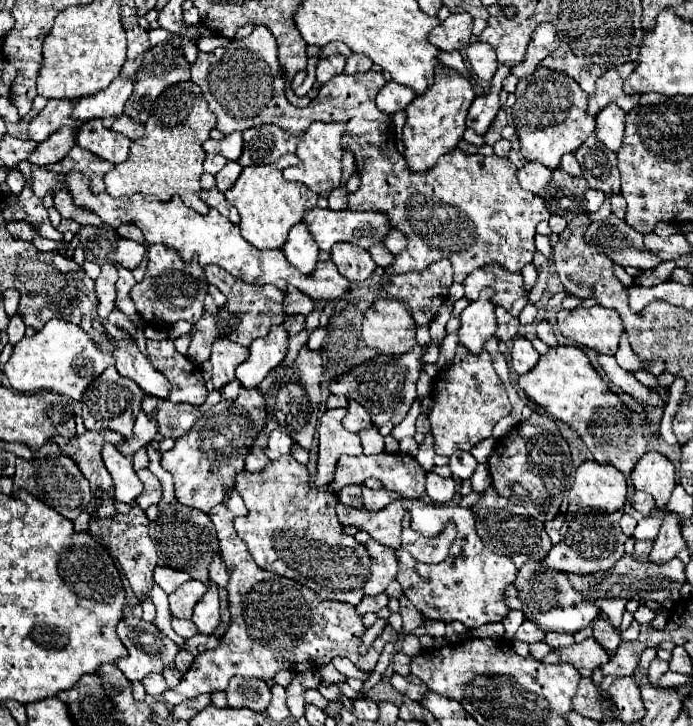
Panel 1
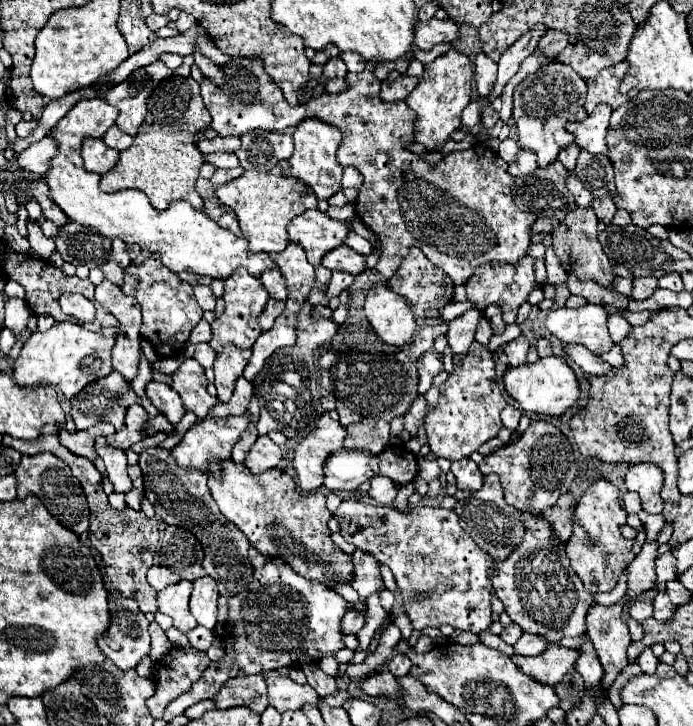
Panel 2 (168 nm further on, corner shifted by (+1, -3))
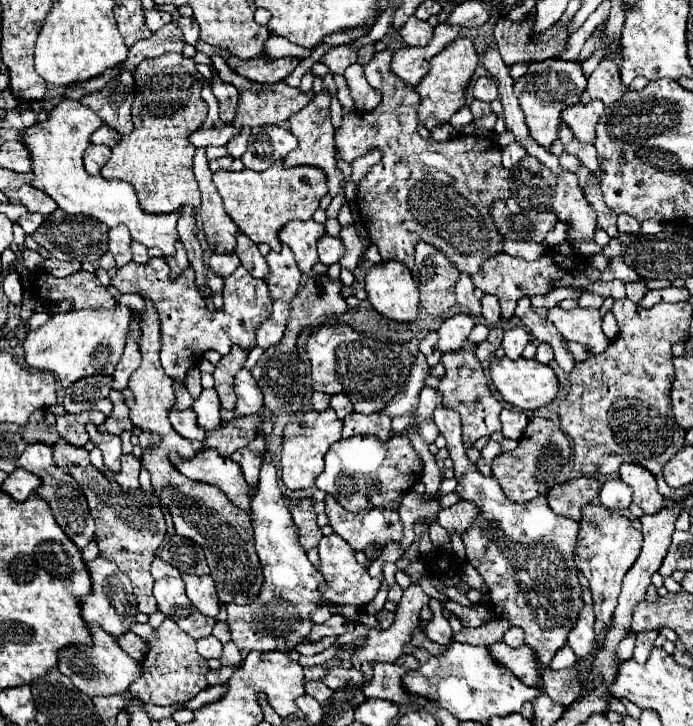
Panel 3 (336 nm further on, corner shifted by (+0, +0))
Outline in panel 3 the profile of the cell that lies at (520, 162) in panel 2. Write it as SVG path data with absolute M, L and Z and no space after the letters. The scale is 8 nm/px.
M517 141L511 143L511 145L507 145L507 147L503 147L503 167L511 169L511 167L517 165L525 155L527 155L527 151L525 151L523 145L519 145Z

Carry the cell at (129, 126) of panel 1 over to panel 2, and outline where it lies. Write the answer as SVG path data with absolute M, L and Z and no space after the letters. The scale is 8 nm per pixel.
M112 126L104 136L102 136L104 144L110 146L110 148L116 148L116 150L124 150L132 144L132 136L128 136L126 132L122 132L118 126Z

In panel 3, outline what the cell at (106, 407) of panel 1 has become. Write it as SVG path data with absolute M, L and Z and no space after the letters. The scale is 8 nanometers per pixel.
M93 375L85 377L83 381L77 381L75 385L65 389L65 403L63 407L71 415L79 415L89 409L97 409L103 415L113 413L113 403L111 403L111 381L113 377L107 375Z

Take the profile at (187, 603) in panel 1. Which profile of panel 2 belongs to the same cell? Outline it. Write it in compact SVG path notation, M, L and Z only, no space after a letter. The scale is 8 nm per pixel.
M180 580L178 584L158 592L158 610L168 614L172 618L174 628L178 628L182 634L188 634L192 628L198 626L198 622L188 610L190 592L192 592L192 582L186 580Z

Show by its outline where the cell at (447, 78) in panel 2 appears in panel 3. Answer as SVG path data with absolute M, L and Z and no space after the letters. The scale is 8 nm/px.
M457 37L453 43L449 43L441 53L437 53L429 63L431 69L429 73L421 79L421 83L415 87L415 91L421 97L421 107L419 107L419 121L423 121L421 125L425 129L435 129L443 123L447 123L447 117L453 117L453 113L457 113L461 107L467 105L465 97L467 97L467 87L471 81L471 75L477 67L477 51L473 47L473 43L469 39Z

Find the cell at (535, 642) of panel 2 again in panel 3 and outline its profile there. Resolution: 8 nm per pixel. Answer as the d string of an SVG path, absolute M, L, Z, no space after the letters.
M511 627L507 633L505 633L505 637L503 637L503 641L509 645L509 647L521 647L523 643L525 643L525 633L521 631L521 629L517 629L517 627Z

